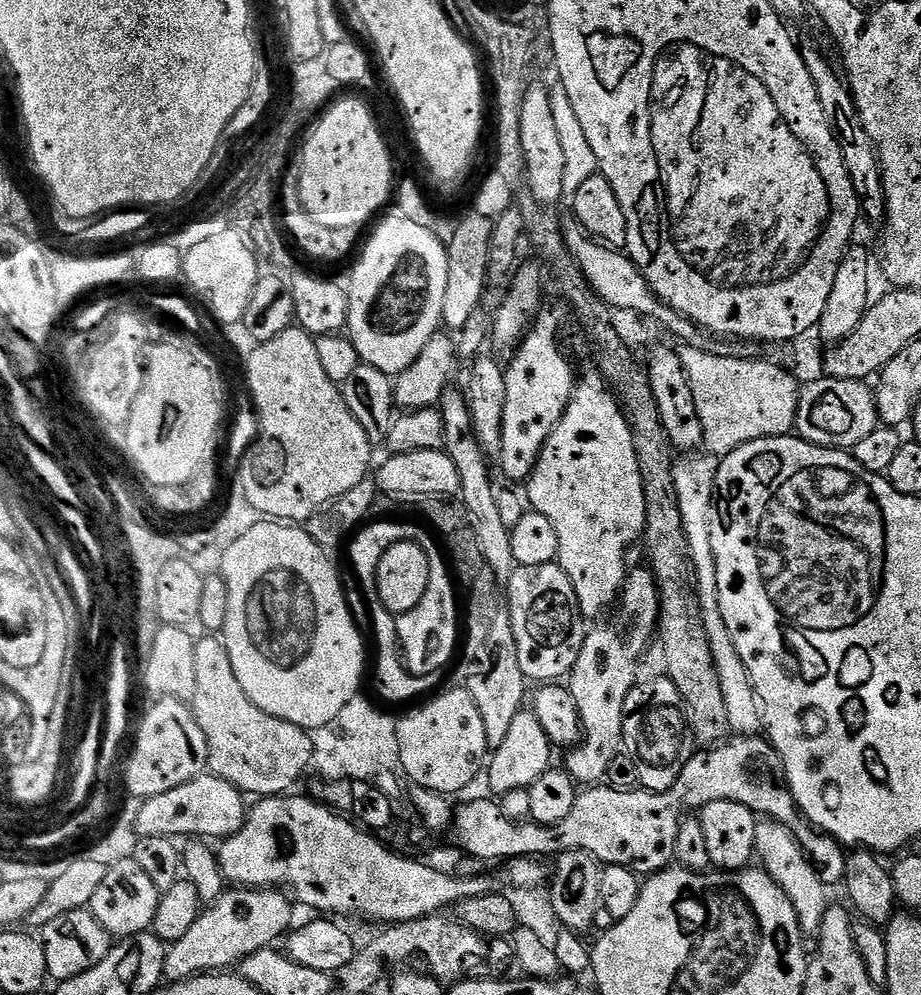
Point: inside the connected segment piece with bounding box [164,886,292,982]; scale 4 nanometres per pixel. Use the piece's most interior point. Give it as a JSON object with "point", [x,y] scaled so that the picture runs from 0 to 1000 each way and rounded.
{"point":[248,935]}

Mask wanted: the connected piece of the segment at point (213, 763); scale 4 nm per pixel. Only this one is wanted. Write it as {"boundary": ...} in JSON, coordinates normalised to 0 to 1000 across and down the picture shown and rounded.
{"boundary":[[[221,637],[218,640],[211,649],[211,697],[206,711],[215,730],[219,730],[219,738],[224,738],[226,776],[250,786],[262,797],[275,796],[278,802],[316,797],[326,779],[336,775],[340,767],[336,733],[319,730],[319,726],[311,726],[306,722],[298,722],[289,718],[289,714],[280,714],[280,710],[267,702],[267,693],[263,693],[258,680],[254,678],[254,669],[250,669],[250,657],[242,642],[235,637]]]}

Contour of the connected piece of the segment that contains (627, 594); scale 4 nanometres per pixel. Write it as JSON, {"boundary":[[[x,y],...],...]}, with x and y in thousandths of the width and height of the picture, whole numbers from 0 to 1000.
{"boundary":[[[702,570],[691,571],[687,575],[685,572],[681,576],[663,618],[637,632],[628,665],[619,676],[619,694],[628,710],[632,743],[616,757],[615,775],[630,790],[650,789],[659,781],[662,766],[675,754],[680,697],[684,697],[684,693],[693,686],[691,670],[704,646],[707,643],[709,645],[713,638],[717,626],[716,595],[711,581]]]}

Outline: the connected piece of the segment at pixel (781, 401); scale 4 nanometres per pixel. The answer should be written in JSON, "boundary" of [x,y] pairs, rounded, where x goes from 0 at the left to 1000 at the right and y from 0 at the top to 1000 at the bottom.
{"boundary":[[[757,357],[743,362],[743,371],[754,392],[754,408],[762,420],[764,450],[794,452],[815,442],[853,438],[864,429],[870,387],[853,369],[837,366],[834,360],[794,362],[783,358]]]}

